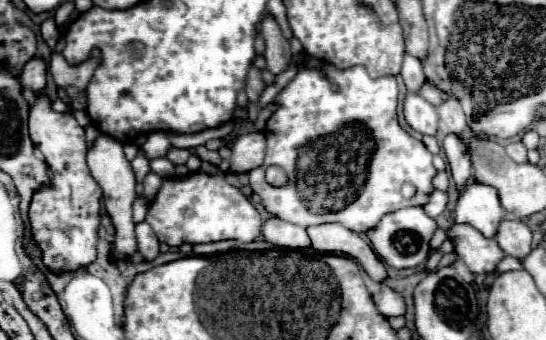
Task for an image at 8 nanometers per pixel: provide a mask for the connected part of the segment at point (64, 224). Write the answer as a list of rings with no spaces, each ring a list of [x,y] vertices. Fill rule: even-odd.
[[[48,97],[36,99],[30,109],[28,127],[34,147],[44,155],[50,169],[50,185],[36,189],[28,207],[32,241],[42,251],[42,263],[56,275],[88,267],[96,259],[102,189],[86,165],[84,129],[70,113],[52,111]]]

